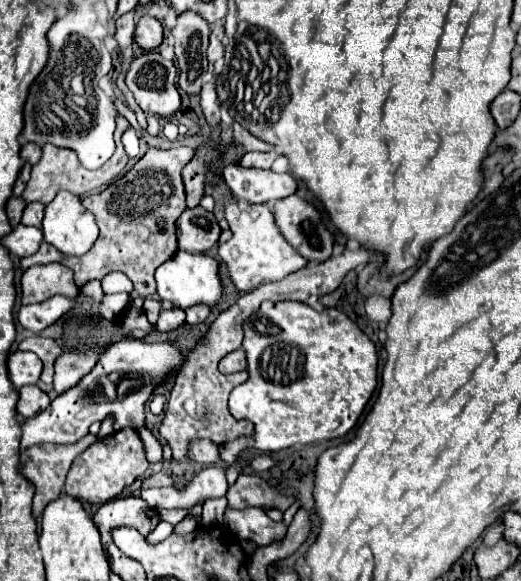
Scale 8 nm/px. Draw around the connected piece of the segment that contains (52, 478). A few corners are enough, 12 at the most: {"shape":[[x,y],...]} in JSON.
{"shape":[[94,440],[40,444],[20,454],[20,474],[32,482],[32,516],[42,518],[60,496],[72,460]]}

